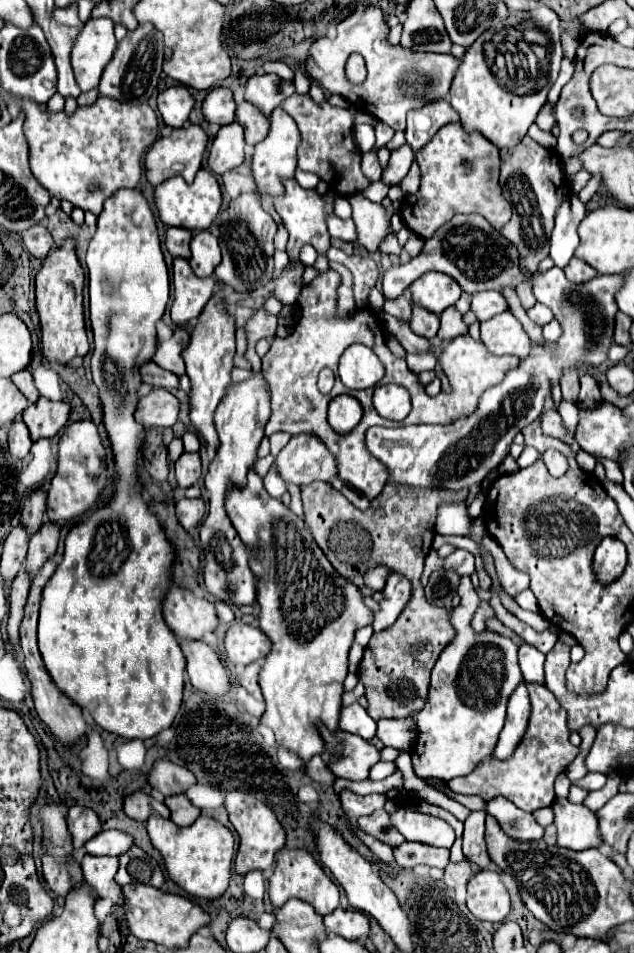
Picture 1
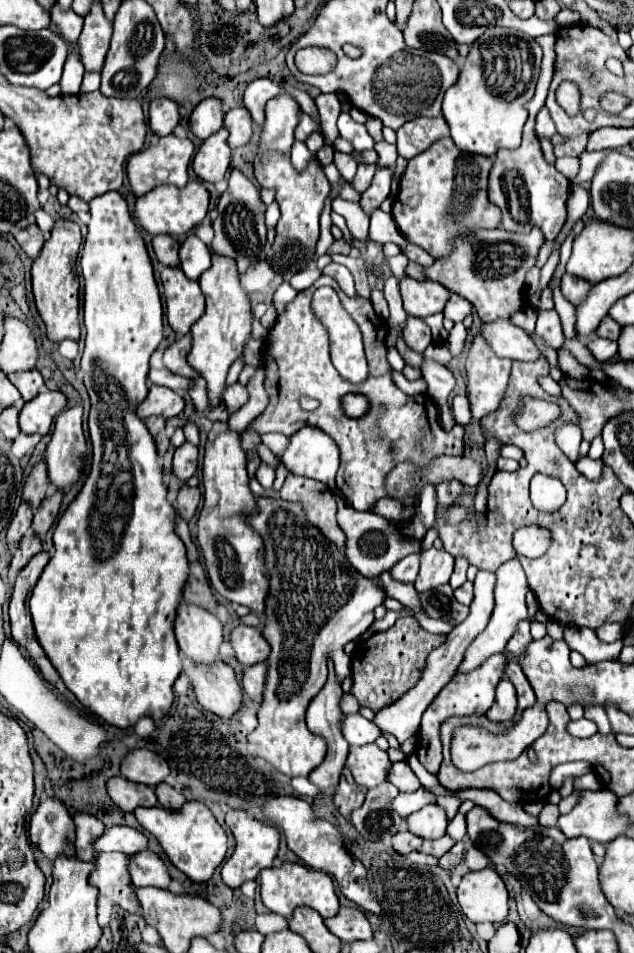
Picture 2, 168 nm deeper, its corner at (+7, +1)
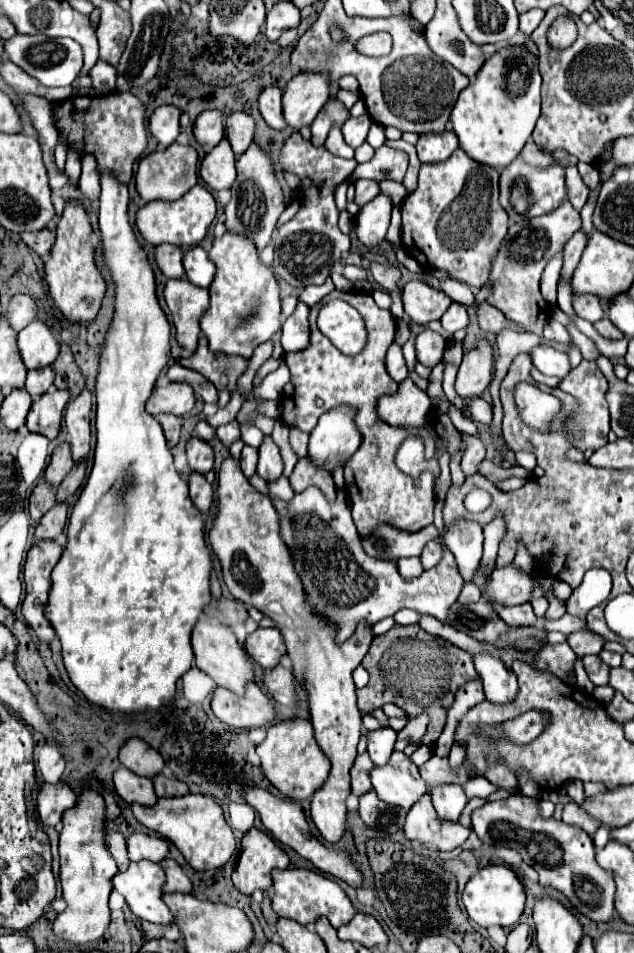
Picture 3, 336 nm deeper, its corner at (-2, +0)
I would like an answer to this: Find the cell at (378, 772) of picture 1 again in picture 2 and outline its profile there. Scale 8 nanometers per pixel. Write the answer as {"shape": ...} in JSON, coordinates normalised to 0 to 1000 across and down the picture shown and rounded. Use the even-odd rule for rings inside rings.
{"shape":[[[621,800],[615,808],[615,821],[631,829],[631,831],[656,831],[662,827],[662,818],[644,804],[644,800]]]}

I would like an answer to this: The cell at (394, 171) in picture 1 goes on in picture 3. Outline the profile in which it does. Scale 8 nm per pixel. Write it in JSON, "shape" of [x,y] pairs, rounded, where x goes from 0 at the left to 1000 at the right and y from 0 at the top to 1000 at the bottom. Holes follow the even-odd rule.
{"shape":[[[598,203],[588,211],[573,215],[560,228],[560,244],[576,259],[595,259],[610,244],[614,230],[617,230],[617,207]]]}

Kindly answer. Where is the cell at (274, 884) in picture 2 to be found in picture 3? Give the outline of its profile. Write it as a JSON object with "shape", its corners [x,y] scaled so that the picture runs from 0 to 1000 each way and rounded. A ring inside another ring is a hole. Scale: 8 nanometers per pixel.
{"shape":[[[434,912],[431,914],[431,933],[434,933],[431,956],[440,962],[462,964],[475,971],[494,969],[500,962],[516,962],[525,973],[538,973],[560,960],[560,954],[557,954],[550,941],[544,939],[544,935],[535,931],[535,927],[528,927],[525,922],[519,922],[516,918],[500,916],[500,914],[487,914],[487,912],[440,914],[440,912]]]}

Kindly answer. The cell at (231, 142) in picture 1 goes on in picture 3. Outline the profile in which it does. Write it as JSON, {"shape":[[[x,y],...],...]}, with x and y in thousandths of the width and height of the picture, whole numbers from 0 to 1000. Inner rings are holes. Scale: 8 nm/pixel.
{"shape":[[[352,146],[323,163],[323,167],[317,169],[314,184],[326,192],[326,196],[339,200],[361,198],[368,194],[374,179],[371,179],[371,165],[358,146]]]}

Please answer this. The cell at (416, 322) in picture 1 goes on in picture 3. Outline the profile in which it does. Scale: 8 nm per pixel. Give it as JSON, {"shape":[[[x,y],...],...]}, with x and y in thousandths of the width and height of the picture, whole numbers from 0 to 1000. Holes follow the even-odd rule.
{"shape":[[[667,345],[655,356],[658,377],[674,385],[683,385],[699,377],[699,366],[702,366],[702,356],[680,345]]]}

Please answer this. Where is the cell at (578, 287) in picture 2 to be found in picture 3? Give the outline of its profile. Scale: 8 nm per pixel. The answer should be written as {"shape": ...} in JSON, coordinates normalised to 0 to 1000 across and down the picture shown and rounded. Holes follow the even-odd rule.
{"shape":[[[904,307],[904,324],[913,333],[938,339],[945,335],[951,335],[951,322],[948,322],[948,314],[942,310],[907,310]]]}

